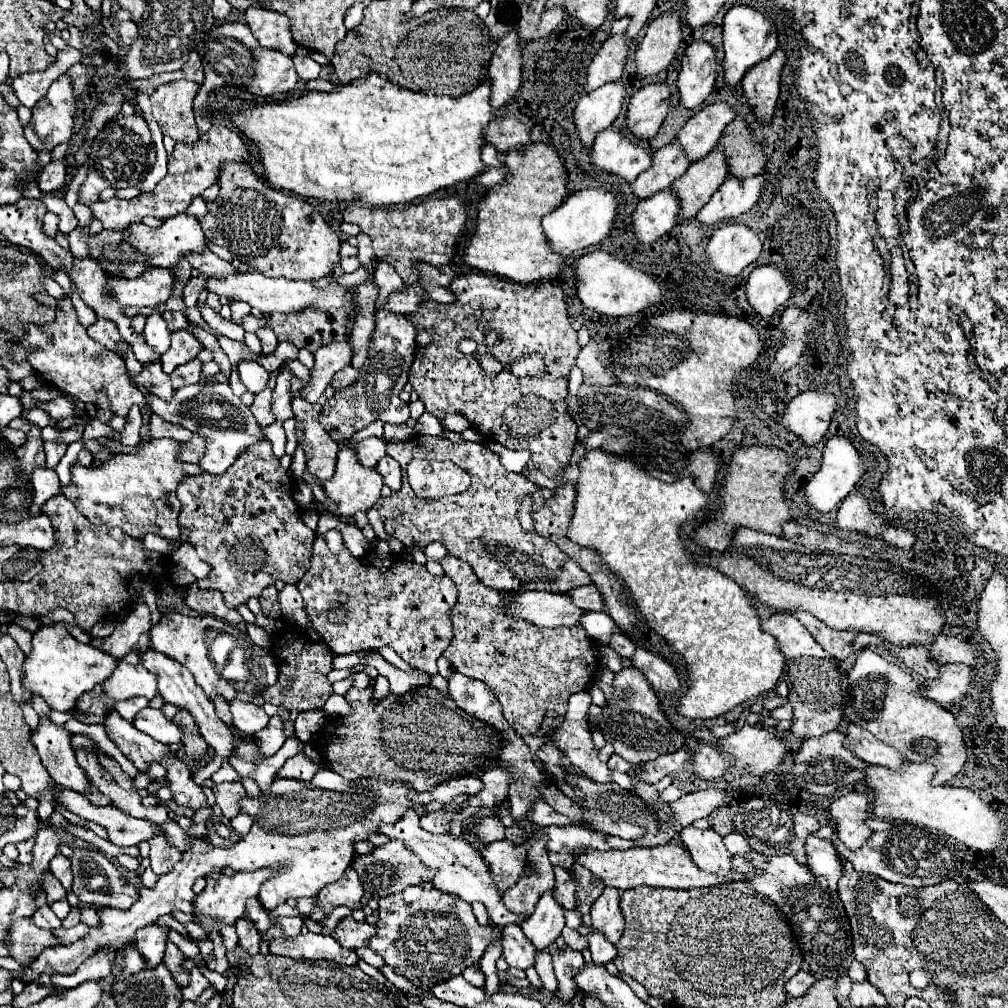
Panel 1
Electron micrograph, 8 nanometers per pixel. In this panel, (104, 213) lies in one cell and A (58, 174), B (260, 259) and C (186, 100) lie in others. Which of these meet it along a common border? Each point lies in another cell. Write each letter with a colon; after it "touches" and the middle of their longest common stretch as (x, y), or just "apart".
A: apart
B: touches (227, 163)
C: touches (189, 142)

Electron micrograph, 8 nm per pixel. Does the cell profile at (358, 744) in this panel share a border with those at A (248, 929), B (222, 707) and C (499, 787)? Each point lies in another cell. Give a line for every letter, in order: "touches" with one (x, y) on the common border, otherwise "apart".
A: apart
B: apart
C: touches (489, 769)

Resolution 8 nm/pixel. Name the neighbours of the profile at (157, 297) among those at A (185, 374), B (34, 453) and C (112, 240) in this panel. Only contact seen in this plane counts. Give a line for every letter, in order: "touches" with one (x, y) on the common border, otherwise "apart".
A: apart
B: apart
C: touches (129, 278)

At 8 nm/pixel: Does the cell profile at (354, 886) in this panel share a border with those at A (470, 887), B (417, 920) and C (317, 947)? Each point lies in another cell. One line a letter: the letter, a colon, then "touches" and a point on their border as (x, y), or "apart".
A: apart
B: apart
C: apart

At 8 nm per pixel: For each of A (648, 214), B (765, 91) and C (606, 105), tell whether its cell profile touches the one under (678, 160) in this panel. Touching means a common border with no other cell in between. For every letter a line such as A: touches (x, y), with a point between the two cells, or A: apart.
A: touches (655, 193)
B: apart
C: apart

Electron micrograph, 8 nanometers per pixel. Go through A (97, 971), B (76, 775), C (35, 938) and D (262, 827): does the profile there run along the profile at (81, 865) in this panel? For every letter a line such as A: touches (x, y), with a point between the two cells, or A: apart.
A: apart
B: apart
C: apart
D: touches (124, 909)

